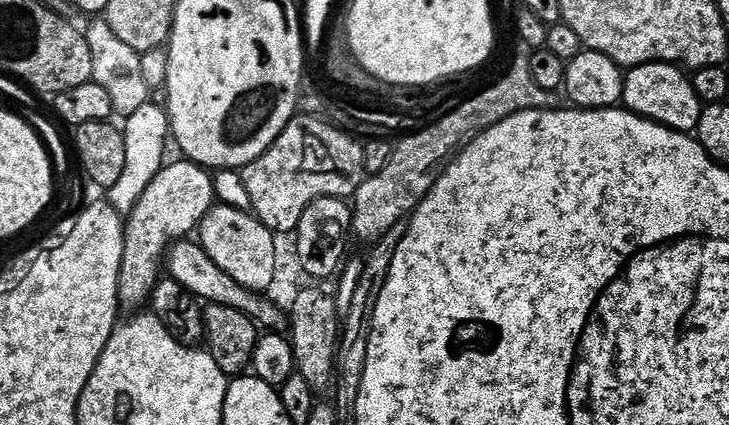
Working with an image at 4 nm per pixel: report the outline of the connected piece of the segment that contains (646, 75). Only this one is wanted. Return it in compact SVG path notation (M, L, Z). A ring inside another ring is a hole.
M672 62L629 67L622 80L622 104L627 111L634 112L646 120L655 120L665 128L688 134L696 127L702 101L694 94L689 77L683 76L676 68L679 67Z

